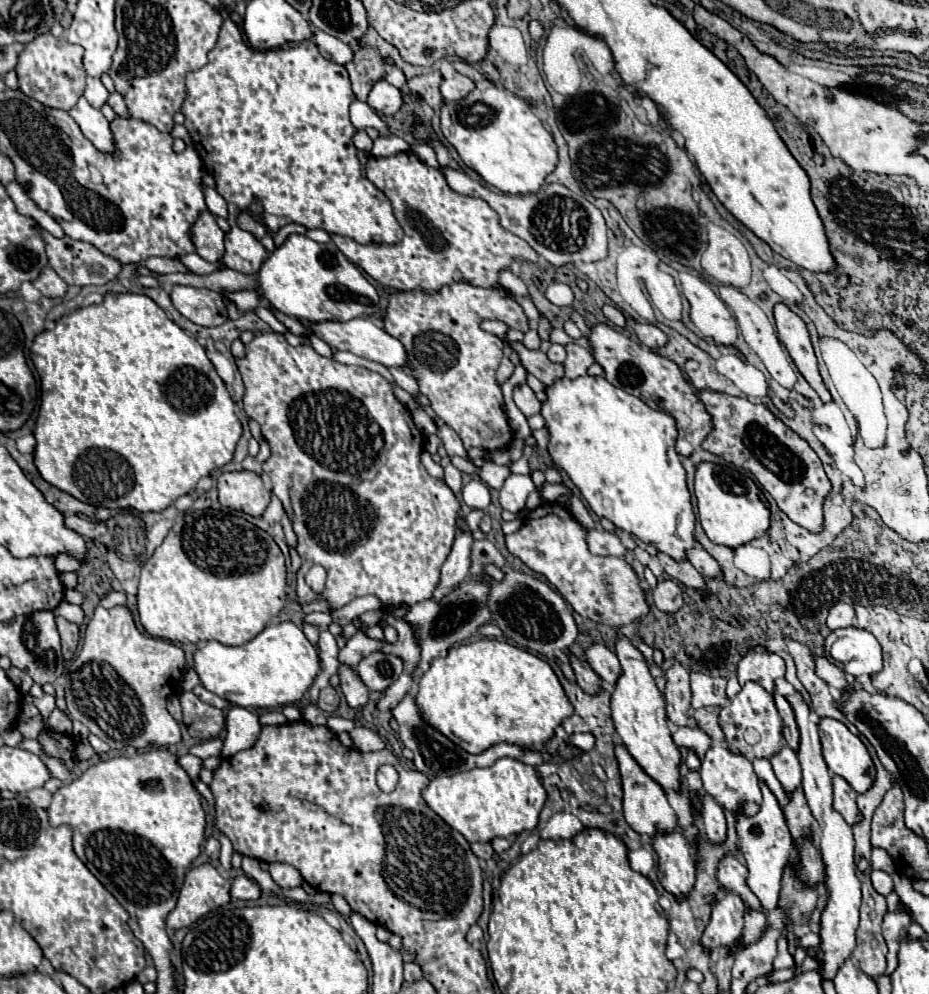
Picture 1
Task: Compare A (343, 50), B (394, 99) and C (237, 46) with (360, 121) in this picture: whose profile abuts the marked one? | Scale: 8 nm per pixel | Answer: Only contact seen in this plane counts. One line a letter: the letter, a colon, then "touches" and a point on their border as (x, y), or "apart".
A: apart
B: touches (374, 109)
C: touches (349, 115)

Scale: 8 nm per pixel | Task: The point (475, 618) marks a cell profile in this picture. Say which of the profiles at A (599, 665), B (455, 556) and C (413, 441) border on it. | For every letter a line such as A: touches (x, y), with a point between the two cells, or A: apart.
A: apart
B: touches (449, 592)
C: touches (420, 601)

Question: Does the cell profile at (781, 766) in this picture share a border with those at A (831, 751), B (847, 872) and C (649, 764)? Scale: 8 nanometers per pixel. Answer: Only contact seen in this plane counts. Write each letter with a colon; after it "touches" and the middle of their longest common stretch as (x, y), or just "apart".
A: apart
B: touches (801, 769)
C: apart

